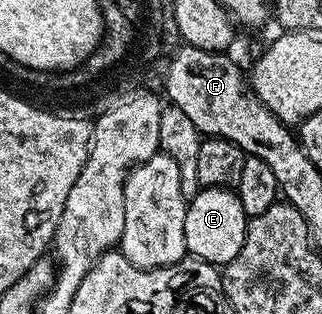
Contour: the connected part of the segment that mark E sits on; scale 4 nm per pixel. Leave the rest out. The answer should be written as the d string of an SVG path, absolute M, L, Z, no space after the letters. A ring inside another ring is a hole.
M198 189L194 197L188 198L185 207L183 235L187 235L186 254L212 265L223 267L239 255L245 242L249 222L233 189Z

